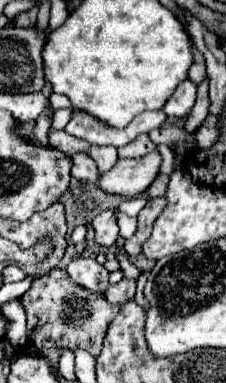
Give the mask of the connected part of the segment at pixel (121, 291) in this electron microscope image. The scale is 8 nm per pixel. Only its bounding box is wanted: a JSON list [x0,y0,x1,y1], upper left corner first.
[106,279,136,305]

